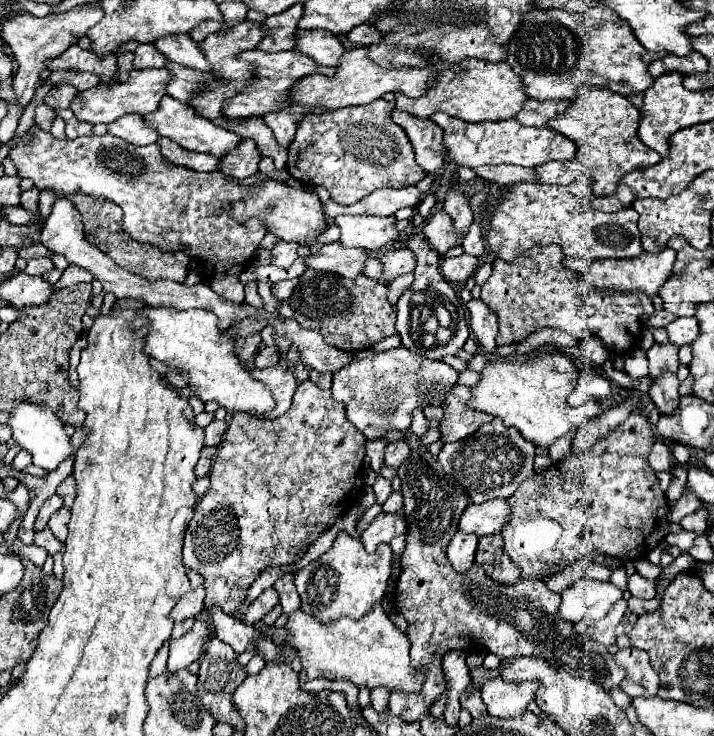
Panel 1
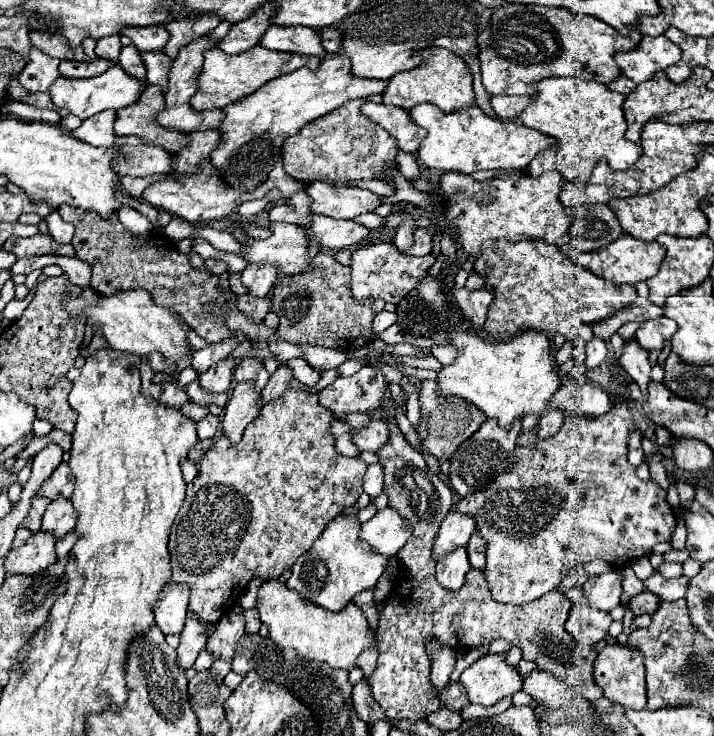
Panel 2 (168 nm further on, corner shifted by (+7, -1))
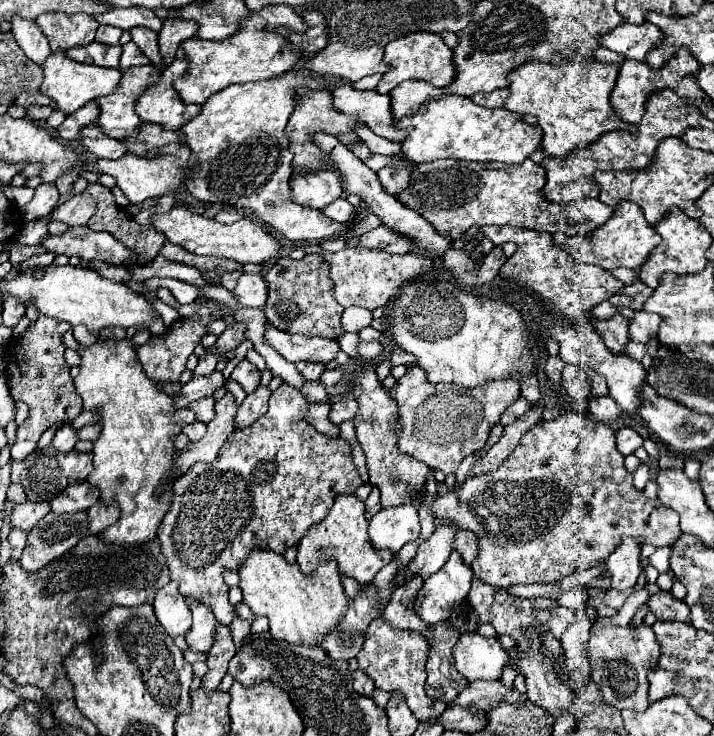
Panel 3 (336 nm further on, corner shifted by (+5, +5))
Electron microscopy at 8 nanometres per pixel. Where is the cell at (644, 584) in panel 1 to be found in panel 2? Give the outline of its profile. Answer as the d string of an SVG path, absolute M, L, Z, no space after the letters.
M644 590L644 592L636 594L636 596L632 596L628 604L630 604L630 608L632 608L632 612L636 616L640 616L640 614L654 614L656 608L658 608L658 598L652 592Z

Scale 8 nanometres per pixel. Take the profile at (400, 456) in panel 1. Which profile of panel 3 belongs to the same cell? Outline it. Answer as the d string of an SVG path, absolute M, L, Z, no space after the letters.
M342 396L342 398L338 398L338 400L332 402L330 420L332 420L332 424L342 424L344 420L354 420L356 410L358 410L356 400L348 398L348 396Z

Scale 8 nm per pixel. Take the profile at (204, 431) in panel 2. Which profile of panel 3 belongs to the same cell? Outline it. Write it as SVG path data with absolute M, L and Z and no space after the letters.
M208 396L208 398L202 398L202 400L196 400L192 402L192 412L196 414L196 420L200 422L210 422L212 420L212 414L214 414L214 398Z

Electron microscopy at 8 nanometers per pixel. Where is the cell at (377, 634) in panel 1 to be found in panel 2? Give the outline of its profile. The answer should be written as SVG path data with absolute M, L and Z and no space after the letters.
M270 580L264 582L258 590L258 602L256 602L256 610L260 612L260 620L264 624L268 624L270 628L270 638L280 646L280 648L294 648L302 658L310 660L310 662L318 662L318 664L328 664L330 668L344 668L344 670L352 670L356 668L356 658L368 650L368 648L378 648L378 638L376 632L368 626L368 620L364 616L364 610L360 606L356 606L354 602L350 602L346 606L346 610L342 612L326 612L324 608L318 608L306 600L302 600L294 590L288 590L280 580Z

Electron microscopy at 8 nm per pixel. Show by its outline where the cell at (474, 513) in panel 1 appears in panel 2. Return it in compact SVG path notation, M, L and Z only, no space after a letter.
M452 510L438 530L434 542L434 560L440 560L458 546L466 546L474 532L476 532L476 520L470 514Z

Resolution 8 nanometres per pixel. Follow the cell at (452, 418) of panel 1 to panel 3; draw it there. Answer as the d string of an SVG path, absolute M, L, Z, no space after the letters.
M408 366L406 374L396 380L388 392L398 404L398 418L402 424L402 430L396 434L398 448L434 470L454 474L468 454L486 444L490 428L500 420L504 410L520 398L520 384L514 380L494 380L476 388L462 388L456 384L432 386L424 370Z

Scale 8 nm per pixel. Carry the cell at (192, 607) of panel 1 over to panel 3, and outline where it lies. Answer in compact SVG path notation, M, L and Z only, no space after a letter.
M170 582L156 594L154 610L156 610L156 618L170 636L180 636L180 634L184 636L190 632L192 626L190 608L184 596L178 592L176 582Z

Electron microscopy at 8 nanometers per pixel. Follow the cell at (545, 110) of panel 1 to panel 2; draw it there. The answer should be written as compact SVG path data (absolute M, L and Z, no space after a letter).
M492 96L490 106L502 120L516 120L524 108L528 108L532 96Z

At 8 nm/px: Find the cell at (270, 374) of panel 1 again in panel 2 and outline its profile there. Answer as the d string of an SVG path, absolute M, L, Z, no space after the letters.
M254 380L238 382L234 386L222 420L222 430L232 444L238 442L244 428L258 418L262 406L264 406L262 392L256 388Z

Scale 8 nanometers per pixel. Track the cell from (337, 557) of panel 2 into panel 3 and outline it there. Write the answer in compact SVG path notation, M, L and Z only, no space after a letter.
M340 494L338 498L334 498L334 506L330 508L330 514L324 520L320 520L318 524L310 526L308 534L298 542L298 564L300 564L302 572L312 574L324 558L334 556L340 572L344 572L346 576L354 578L360 584L372 582L376 572L382 566L386 566L394 554L390 550L378 550L372 546L364 512L366 512L364 502L358 500L354 494L348 494L348 496Z

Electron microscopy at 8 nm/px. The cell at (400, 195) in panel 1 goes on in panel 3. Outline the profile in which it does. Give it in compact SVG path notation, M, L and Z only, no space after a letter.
M330 168L320 170L294 170L290 176L292 200L308 208L324 208L344 194L340 178Z

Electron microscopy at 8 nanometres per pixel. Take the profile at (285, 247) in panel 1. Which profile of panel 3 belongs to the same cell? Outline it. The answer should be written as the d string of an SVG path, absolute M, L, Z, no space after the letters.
M242 274L236 288L232 290L234 298L238 300L238 304L246 306L246 308L264 308L266 304L266 282L264 282L264 274Z

